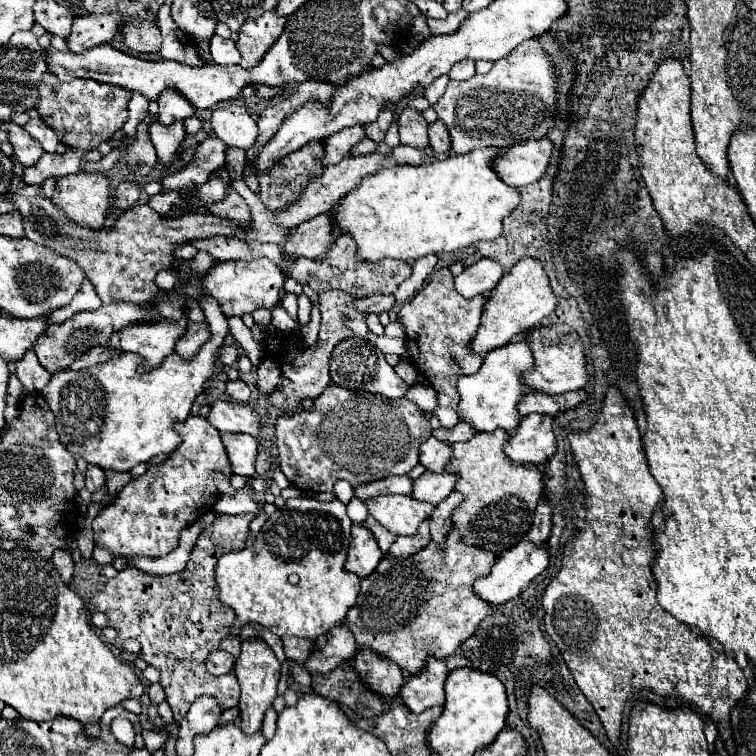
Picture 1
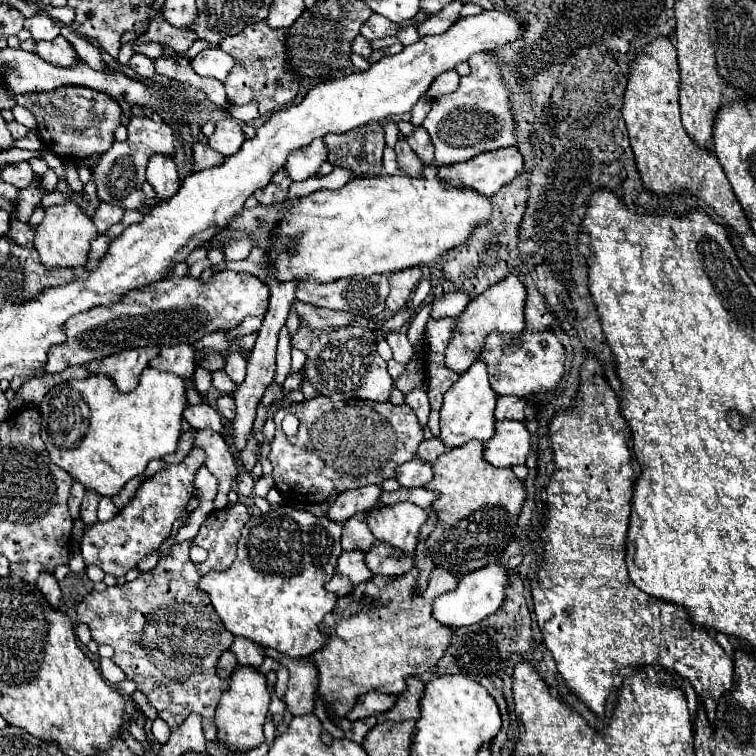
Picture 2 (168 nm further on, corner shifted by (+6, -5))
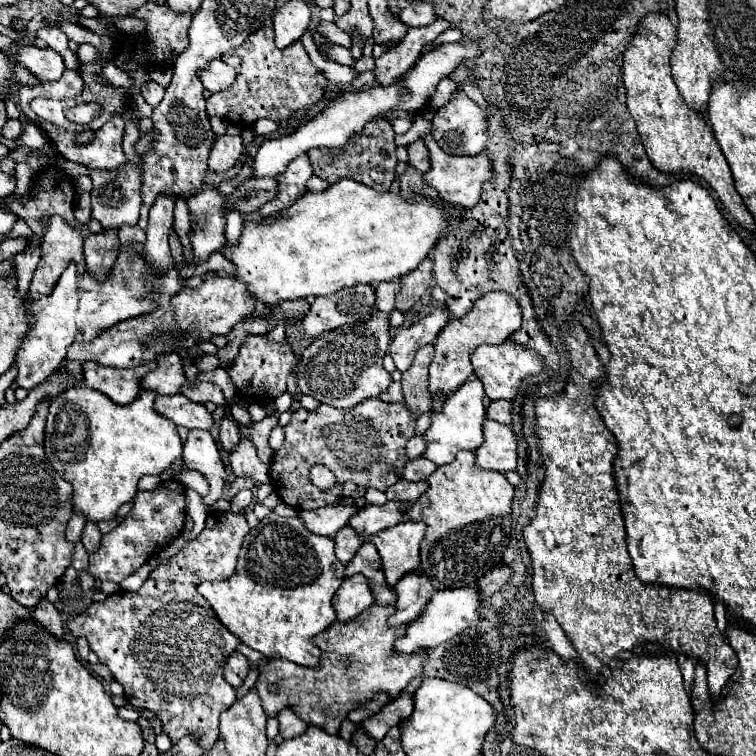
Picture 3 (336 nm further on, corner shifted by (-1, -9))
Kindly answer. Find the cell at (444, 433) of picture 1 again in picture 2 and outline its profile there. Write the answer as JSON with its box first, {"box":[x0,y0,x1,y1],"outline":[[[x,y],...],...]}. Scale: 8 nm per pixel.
{"box":[417,437,449,461],"outline":[[[431,437],[431,439],[425,439],[419,449],[417,449],[417,457],[419,459],[425,459],[425,461],[435,461],[439,457],[439,453],[445,453],[449,447],[445,447],[445,443],[441,443],[439,437]]]}

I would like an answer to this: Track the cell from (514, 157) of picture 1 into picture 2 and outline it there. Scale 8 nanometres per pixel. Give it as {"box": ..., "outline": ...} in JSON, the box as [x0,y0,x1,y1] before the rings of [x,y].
{"box":[439,147,523,197],"outline":[[[505,147],[481,153],[469,161],[451,167],[439,167],[439,177],[451,185],[471,187],[477,193],[493,197],[505,183],[511,183],[523,171],[523,155],[517,147]]]}

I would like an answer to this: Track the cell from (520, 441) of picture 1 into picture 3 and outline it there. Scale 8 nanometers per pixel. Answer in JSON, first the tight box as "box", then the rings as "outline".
{"box":[474,419,516,471],"outline":[[[486,419],[484,421],[484,443],[474,451],[476,463],[482,469],[492,471],[514,471],[516,469],[516,435],[508,425]]]}

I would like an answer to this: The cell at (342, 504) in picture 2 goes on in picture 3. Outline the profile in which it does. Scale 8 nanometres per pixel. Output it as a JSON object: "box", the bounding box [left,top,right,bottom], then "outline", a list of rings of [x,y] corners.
{"box":[298,505,356,537],"outline":[[[330,505],[312,511],[298,511],[298,517],[302,519],[304,527],[308,527],[308,531],[312,531],[314,535],[334,537],[336,531],[344,527],[350,515],[354,515],[356,511],[356,505]]]}

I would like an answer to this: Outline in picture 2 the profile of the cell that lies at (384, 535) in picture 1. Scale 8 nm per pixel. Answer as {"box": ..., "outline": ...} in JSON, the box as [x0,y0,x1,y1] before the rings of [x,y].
{"box":[341,513,377,551],"outline":[[[357,513],[345,521],[343,539],[341,539],[341,545],[345,551],[353,551],[353,549],[369,551],[369,547],[373,547],[375,541],[377,539],[373,539],[373,533],[369,531],[365,513]]]}

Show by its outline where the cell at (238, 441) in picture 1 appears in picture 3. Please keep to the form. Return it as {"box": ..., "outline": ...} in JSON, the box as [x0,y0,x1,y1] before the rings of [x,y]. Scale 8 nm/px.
{"box":[182,429,226,505],"outline":[[[192,429],[182,447],[182,461],[186,469],[202,473],[210,485],[209,493],[202,498],[205,505],[214,505],[224,495],[226,471],[220,459],[220,451],[208,431]]]}

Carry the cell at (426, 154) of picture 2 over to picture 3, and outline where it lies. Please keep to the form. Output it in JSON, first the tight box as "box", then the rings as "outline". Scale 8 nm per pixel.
{"box":[408,139,428,173],"outline":[[[422,139],[414,141],[412,145],[408,145],[408,163],[410,163],[416,171],[426,173],[426,169],[428,169],[428,151],[426,151]]]}

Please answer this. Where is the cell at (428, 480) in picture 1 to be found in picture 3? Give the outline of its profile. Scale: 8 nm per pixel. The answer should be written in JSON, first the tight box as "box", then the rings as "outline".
{"box":[348,501,404,539],"outline":[[[388,501],[380,507],[364,505],[358,513],[354,513],[348,519],[348,525],[352,525],[352,529],[356,533],[360,533],[362,537],[368,539],[382,529],[398,525],[400,521],[404,521],[404,513],[400,509],[400,503],[398,501]]]}

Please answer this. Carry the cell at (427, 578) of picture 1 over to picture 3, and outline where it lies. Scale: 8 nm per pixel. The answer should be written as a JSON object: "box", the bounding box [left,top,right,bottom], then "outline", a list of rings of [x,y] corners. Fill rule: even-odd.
{"box":[254,603,426,735],"outline":[[[374,603],[354,621],[346,625],[334,623],[330,629],[320,633],[312,639],[312,643],[316,643],[322,651],[320,665],[316,669],[300,667],[286,659],[268,659],[264,665],[256,665],[258,679],[254,687],[264,703],[266,715],[276,717],[284,707],[290,707],[308,725],[316,725],[330,735],[336,735],[348,711],[372,699],[374,693],[382,691],[392,697],[400,695],[408,681],[420,675],[420,665],[426,661],[426,651],[412,655],[396,653],[392,643],[402,635],[406,625],[394,629],[388,627],[390,615],[394,615],[394,605],[380,607]],[[270,685],[276,687],[274,693],[270,691]]]}

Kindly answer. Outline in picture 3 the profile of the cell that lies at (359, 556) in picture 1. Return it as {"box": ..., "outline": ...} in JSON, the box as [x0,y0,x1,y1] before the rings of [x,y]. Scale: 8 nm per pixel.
{"box":[334,575,374,623],"outline":[[[364,575],[346,577],[334,595],[336,621],[338,623],[350,623],[364,609],[368,609],[372,603],[374,603],[374,597],[372,597],[372,591],[370,591]]]}

